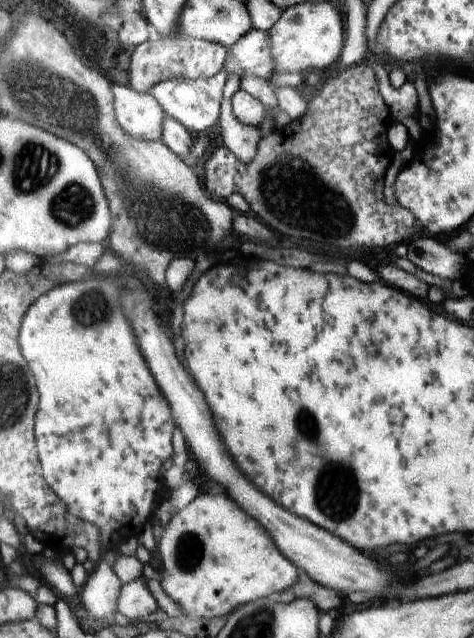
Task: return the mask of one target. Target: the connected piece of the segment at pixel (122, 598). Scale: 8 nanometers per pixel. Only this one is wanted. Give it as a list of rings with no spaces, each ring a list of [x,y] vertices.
[[[142,576],[121,586],[115,610],[129,622],[146,618],[156,612],[156,599],[148,592]]]

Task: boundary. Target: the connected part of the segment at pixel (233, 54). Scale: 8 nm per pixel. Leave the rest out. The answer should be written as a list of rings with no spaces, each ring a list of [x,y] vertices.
[[[250,29],[228,49],[223,67],[228,78],[238,76],[241,81],[258,77],[268,81],[274,72],[269,34]]]

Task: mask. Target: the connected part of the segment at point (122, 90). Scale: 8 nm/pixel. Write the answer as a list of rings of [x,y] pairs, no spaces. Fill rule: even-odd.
[[[112,84],[113,109],[122,130],[141,141],[158,141],[162,136],[162,121],[164,111],[158,101],[148,92],[136,92],[133,87]]]

